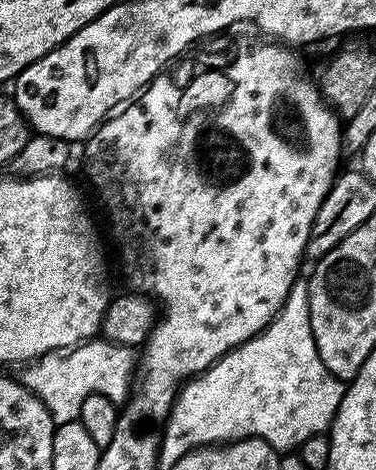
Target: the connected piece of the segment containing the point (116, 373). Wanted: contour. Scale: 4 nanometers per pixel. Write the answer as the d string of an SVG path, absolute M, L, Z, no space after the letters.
M95 338L61 354L43 356L33 361L23 372L26 373L20 376L20 383L33 396L40 398L40 402L44 402L55 425L67 424L78 419L80 406L88 394L100 394L113 404L125 405L136 376L136 352L111 340Z

